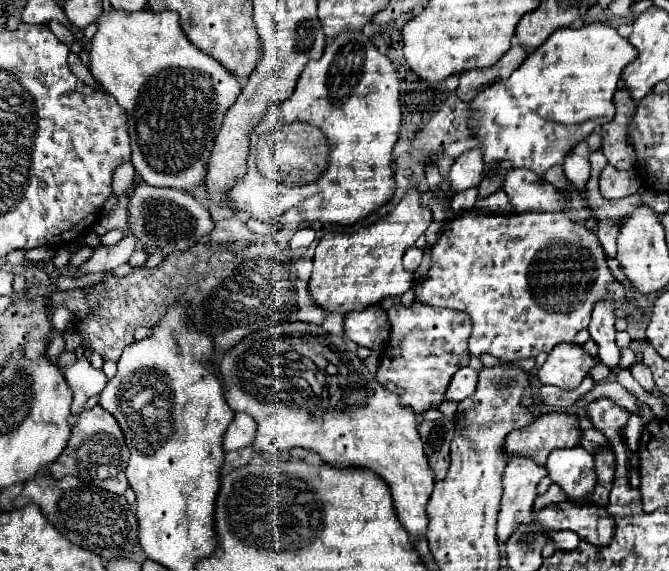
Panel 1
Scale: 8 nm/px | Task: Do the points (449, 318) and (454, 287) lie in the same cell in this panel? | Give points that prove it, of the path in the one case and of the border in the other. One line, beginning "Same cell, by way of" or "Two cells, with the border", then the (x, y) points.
Two cells, with the border (416, 300), (424, 304), (434, 305), (436, 308), (456, 309), (460, 312), (468, 313), (472, 321), (472, 333), (468, 342), (470, 356)

